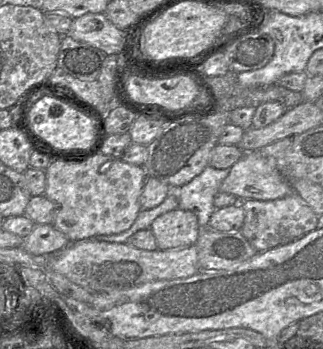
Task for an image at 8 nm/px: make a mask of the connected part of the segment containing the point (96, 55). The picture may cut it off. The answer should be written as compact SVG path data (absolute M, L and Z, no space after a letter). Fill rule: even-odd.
M62 36L57 67L82 81L97 80L106 55L99 49L72 37Z

